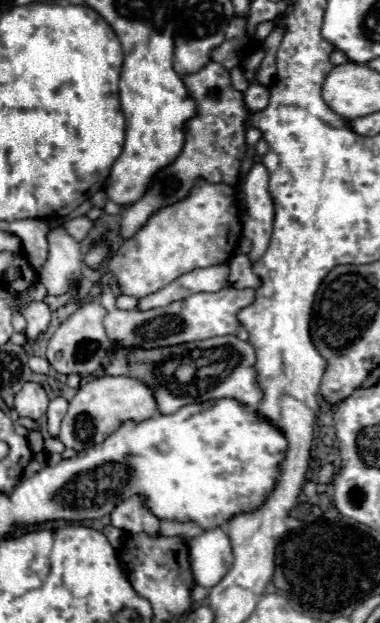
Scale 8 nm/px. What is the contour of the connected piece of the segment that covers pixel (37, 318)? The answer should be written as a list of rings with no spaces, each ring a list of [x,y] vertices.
[[[34,301],[30,303],[22,315],[26,317],[28,321],[28,329],[26,329],[26,337],[28,337],[28,343],[34,343],[34,339],[38,337],[38,333],[44,333],[48,329],[48,323],[50,323],[50,307],[42,301]]]

